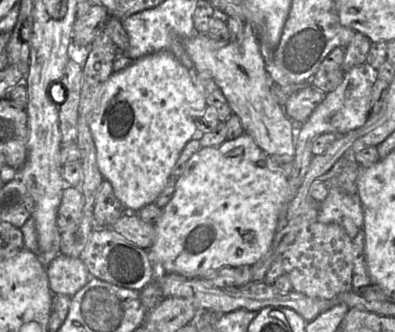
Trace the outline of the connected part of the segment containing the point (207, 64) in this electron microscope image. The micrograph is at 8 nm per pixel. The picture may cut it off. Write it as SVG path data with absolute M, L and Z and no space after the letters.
M244 24L241 44L219 44L206 34L184 41L185 51L195 73L207 74L221 89L232 113L241 121L245 133L249 134L257 146L268 155L295 155L296 125L284 112L271 90L265 61L260 51L259 39L253 28Z

